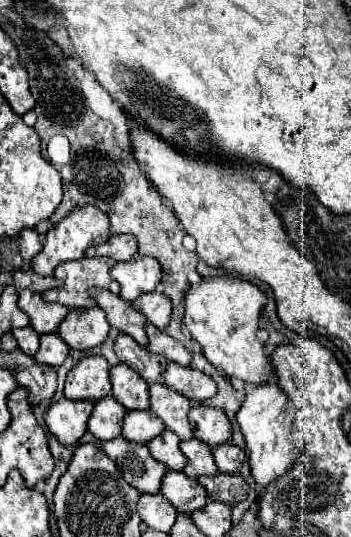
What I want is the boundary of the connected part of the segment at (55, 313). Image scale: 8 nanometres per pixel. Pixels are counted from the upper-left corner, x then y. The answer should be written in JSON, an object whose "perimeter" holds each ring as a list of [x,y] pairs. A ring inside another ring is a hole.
{"perimeter":[[[22,290],[18,298],[20,310],[24,310],[30,318],[30,326],[36,334],[52,334],[60,326],[60,322],[66,318],[68,308],[62,304],[50,304],[40,298],[38,292]]]}

